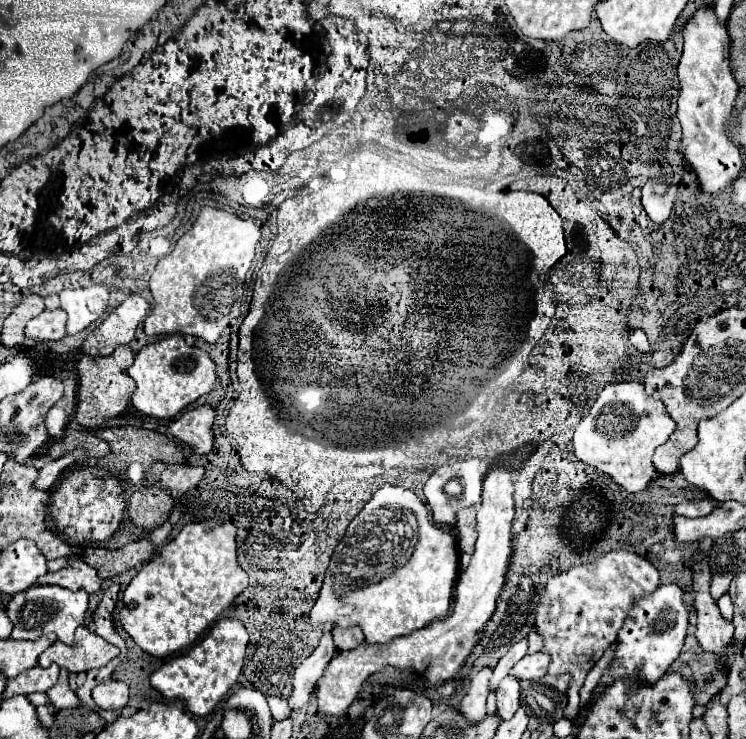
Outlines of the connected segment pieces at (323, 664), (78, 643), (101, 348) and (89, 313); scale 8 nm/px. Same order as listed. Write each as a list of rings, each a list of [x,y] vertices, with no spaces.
[[[325,633],[317,649],[307,659],[303,659],[303,663],[293,673],[293,693],[287,699],[291,713],[299,711],[309,701],[317,681],[323,677],[323,671],[327,669],[327,663],[331,661],[333,655],[335,655],[335,645],[331,633]]]
[[[81,625],[75,631],[73,645],[55,641],[49,649],[41,653],[41,667],[57,663],[69,673],[79,673],[79,671],[99,669],[117,655],[119,655],[119,649],[115,645],[107,643],[99,635],[91,633],[85,625]]]
[[[129,295],[117,309],[109,313],[85,339],[83,353],[89,357],[107,357],[119,345],[127,345],[135,329],[151,313],[151,305],[141,295]]]
[[[99,283],[83,289],[65,289],[59,293],[59,299],[59,307],[67,313],[67,335],[77,335],[103,317],[107,311],[109,287]]]

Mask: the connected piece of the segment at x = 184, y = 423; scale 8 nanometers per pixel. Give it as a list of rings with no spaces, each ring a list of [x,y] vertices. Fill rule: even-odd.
[[[203,405],[203,407],[191,409],[191,411],[183,413],[179,419],[175,419],[169,425],[169,433],[175,439],[193,447],[195,453],[203,455],[213,449],[213,433],[211,433],[213,419],[215,419],[213,407]]]

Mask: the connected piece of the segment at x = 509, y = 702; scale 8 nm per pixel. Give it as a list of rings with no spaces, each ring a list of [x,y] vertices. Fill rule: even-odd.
[[[505,677],[495,693],[497,693],[497,715],[501,717],[501,721],[511,719],[511,715],[515,715],[515,711],[519,709],[519,681]]]

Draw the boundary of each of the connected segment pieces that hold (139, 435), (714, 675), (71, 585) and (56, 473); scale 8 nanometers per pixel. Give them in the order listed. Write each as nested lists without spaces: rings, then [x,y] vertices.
[[[111,427],[111,429],[101,431],[101,439],[107,441],[107,445],[109,445],[109,453],[105,455],[105,467],[115,473],[125,473],[131,463],[141,463],[145,467],[149,467],[155,461],[161,461],[167,465],[185,463],[181,447],[173,439],[169,439],[161,433],[155,433],[155,431],[137,429],[137,427]]]
[[[693,633],[687,635],[679,657],[669,669],[691,683],[697,705],[705,705],[711,695],[719,693],[727,683],[727,675],[723,675],[723,671],[719,671],[719,663],[715,663],[715,655],[699,651],[699,643],[695,643]]]
[[[69,557],[67,565],[55,573],[45,573],[37,579],[39,585],[59,585],[71,591],[85,589],[87,593],[95,593],[101,587],[99,575],[95,575],[93,567],[87,567],[79,557]]]
[[[77,449],[77,451],[73,451],[71,455],[67,455],[67,457],[63,457],[63,459],[57,459],[57,461],[47,463],[47,465],[39,471],[39,477],[35,479],[35,489],[39,489],[39,491],[51,489],[51,485],[53,485],[57,479],[61,479],[61,475],[63,475],[63,471],[65,471],[67,467],[71,467],[71,465],[75,465],[75,463],[79,463],[79,461],[85,461],[85,459],[87,459],[85,451],[83,451],[83,449]]]

